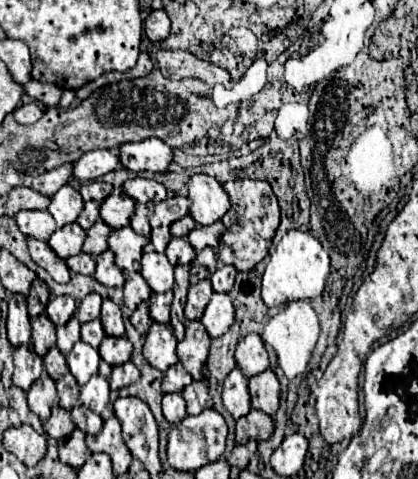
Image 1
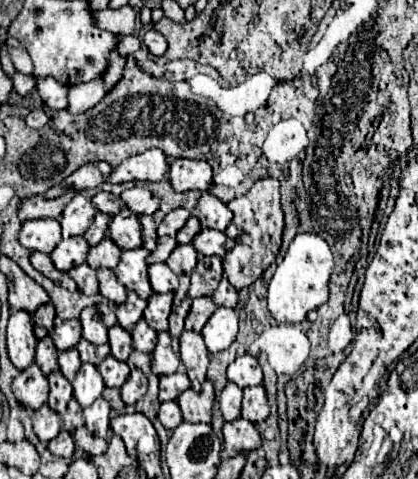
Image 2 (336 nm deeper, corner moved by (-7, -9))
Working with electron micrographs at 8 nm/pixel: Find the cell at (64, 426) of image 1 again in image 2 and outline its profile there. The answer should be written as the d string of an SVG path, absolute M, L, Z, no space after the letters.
M61 430L61 432L59 432L59 436L57 436L57 438L53 438L53 440L47 444L47 448L49 448L49 452L51 452L53 456L71 458L71 456L73 456L73 448L75 448L75 444L73 444L71 434L69 434L69 432L65 432L65 430Z

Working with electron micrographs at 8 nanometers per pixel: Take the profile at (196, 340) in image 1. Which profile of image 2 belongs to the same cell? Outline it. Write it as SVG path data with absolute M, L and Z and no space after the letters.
M185 330L181 334L181 360L183 360L187 376L191 380L191 388L195 392L199 392L201 384L205 382L205 372L209 366L209 352L207 352L203 336L199 332Z

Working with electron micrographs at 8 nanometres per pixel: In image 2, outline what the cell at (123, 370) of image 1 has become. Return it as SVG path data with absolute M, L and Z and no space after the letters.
M133 368L127 382L121 386L121 398L127 406L131 406L137 400L141 400L145 392L147 392L147 378L139 368Z

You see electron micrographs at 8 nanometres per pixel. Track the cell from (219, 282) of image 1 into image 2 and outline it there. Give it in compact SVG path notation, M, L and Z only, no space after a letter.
M223 276L223 280L219 282L219 288L213 294L213 302L217 306L225 306L225 308L235 308L237 306L237 298L239 292L229 284L229 280Z

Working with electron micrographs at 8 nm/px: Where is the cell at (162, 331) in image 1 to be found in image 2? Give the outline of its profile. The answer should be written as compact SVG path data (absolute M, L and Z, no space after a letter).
M159 332L159 342L157 348L151 354L151 370L157 376L173 374L181 366L181 358L173 352L171 348L171 336L169 332Z

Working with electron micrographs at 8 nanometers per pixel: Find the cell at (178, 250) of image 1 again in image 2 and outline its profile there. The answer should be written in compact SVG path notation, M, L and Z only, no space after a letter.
M177 244L177 248L167 258L167 266L175 274L191 274L197 262L197 250L193 244Z

